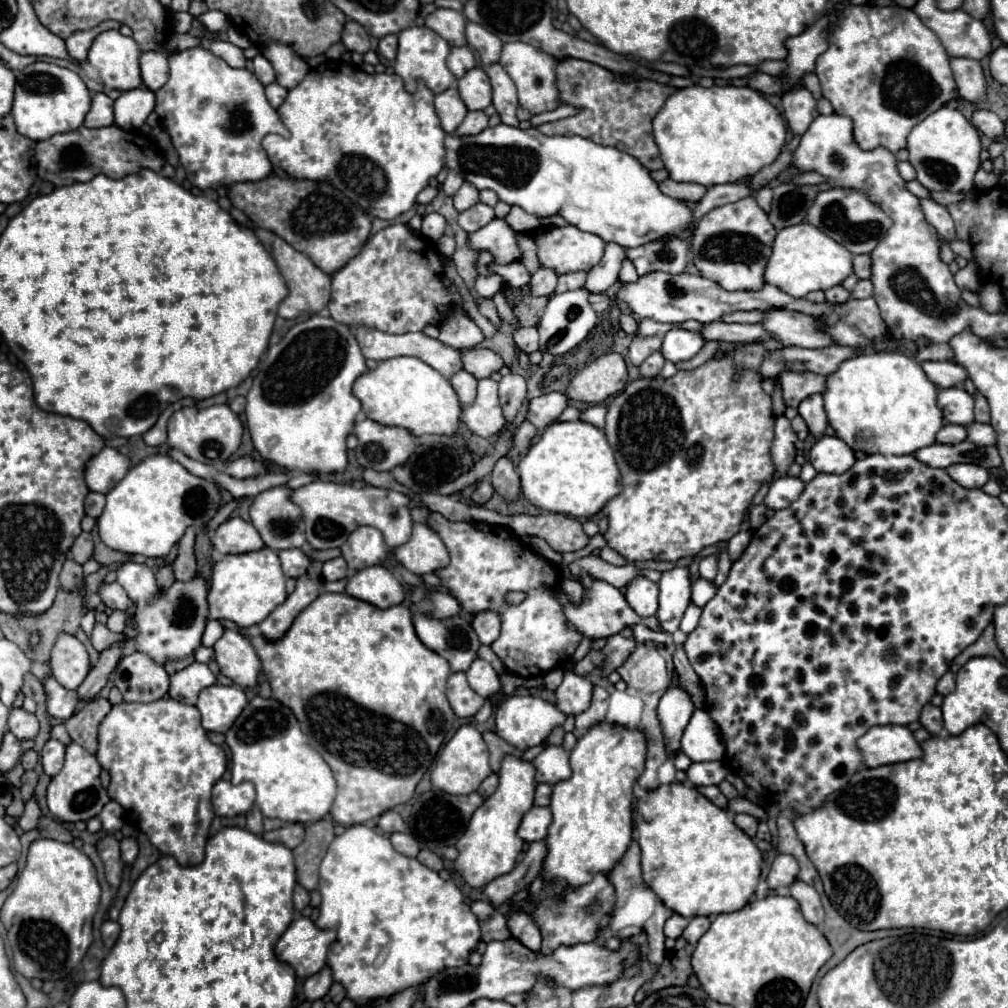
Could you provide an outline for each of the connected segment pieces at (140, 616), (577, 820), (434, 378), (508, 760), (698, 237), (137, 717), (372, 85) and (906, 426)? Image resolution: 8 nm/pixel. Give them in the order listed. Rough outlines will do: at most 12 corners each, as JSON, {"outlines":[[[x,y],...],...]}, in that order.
{"outlines":[[[151,567],[117,569],[137,651],[159,665],[201,647],[207,579],[161,593]],[[595,725],[553,785],[547,883],[609,875],[631,843],[645,735]],[[419,357],[379,361],[353,395],[363,413],[453,435],[461,403]],[[503,759],[495,793],[457,839],[453,867],[483,889],[509,873],[535,769]],[[749,195],[701,217],[691,261],[757,291],[777,231]],[[121,701],[99,723],[109,797],[199,865],[227,755],[197,707]],[[311,69],[263,147],[395,219],[445,165],[433,93]],[[863,353],[825,383],[853,451],[909,455],[943,427],[913,357]]]}

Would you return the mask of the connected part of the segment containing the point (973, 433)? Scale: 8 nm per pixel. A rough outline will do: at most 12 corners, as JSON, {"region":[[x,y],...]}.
{"region":[[987,423],[967,425],[967,441],[995,445],[993,427]]}

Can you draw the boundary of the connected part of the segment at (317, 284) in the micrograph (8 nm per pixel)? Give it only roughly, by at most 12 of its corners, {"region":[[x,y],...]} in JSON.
{"region":[[273,231],[255,235],[287,283],[279,315],[319,313],[331,277]]}

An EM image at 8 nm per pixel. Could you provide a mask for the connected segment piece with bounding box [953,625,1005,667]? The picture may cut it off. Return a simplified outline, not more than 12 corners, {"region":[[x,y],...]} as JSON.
{"region":[[989,625],[973,645],[953,659],[957,667],[969,657],[993,655],[1005,661],[993,639],[993,625]]}

